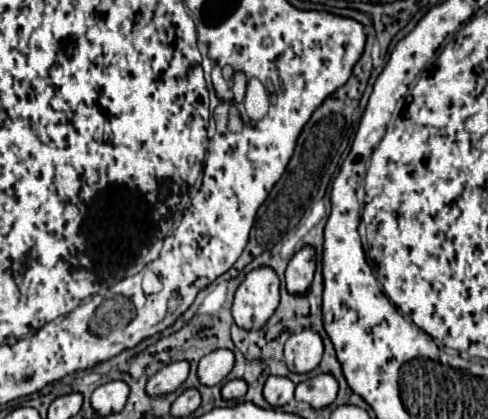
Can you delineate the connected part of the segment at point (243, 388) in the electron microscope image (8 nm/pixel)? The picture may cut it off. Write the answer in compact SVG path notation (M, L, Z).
M231 380L223 386L221 398L223 400L233 400L233 398L243 398L247 392L247 384L243 380Z

